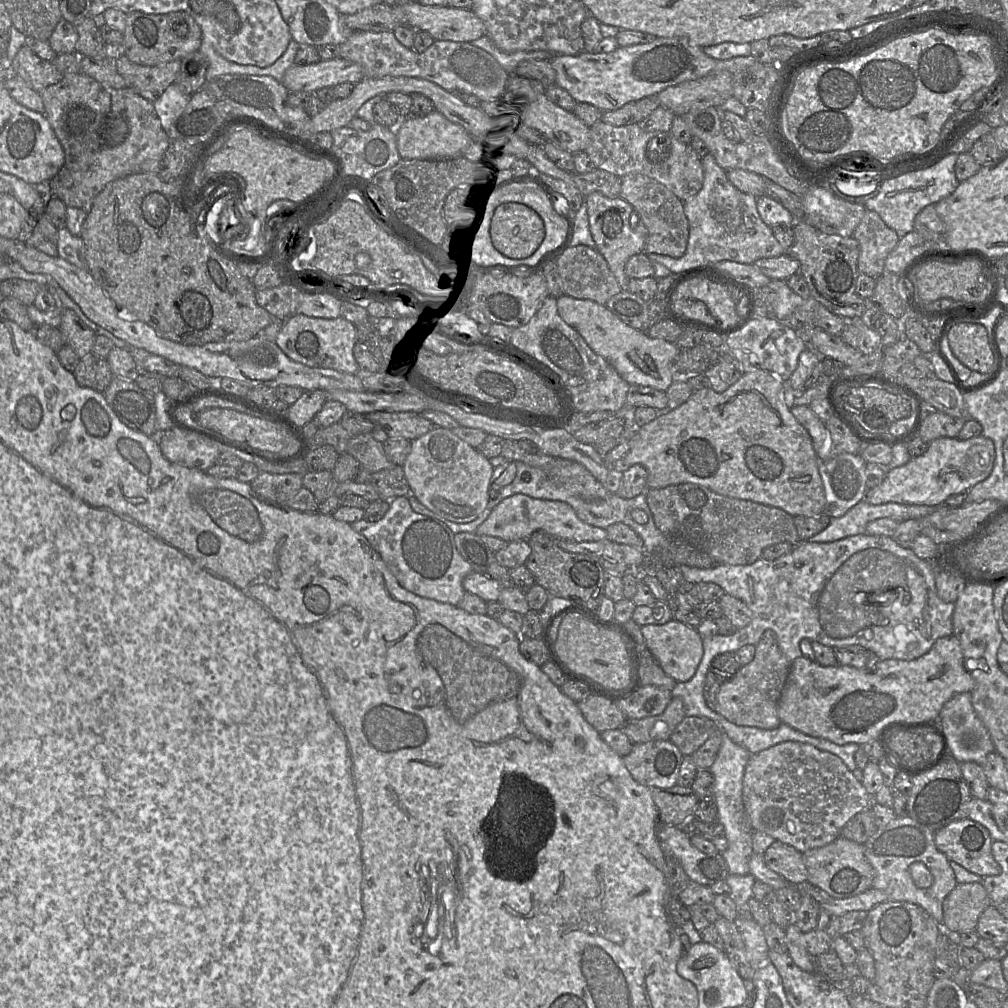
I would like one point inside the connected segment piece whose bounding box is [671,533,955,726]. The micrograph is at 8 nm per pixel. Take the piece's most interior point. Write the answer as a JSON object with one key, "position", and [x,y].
{"position":[867,590]}

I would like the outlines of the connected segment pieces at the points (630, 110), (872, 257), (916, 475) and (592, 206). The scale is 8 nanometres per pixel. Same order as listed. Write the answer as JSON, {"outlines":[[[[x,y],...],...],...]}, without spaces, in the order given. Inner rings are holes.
{"outlines":[[[[650,95],[640,100],[629,102],[617,110],[603,112],[601,121],[613,126],[637,124],[659,106],[658,95]]],[[[866,212],[852,235],[860,245],[859,273],[873,278],[885,272],[885,261],[899,242],[897,233],[888,227],[878,213]]],[[[982,435],[967,440],[937,438],[928,443],[924,454],[911,457],[906,464],[887,471],[878,486],[866,490],[863,500],[873,505],[888,502],[937,505],[950,495],[970,490],[974,485],[985,480],[991,474],[994,460],[994,443]]],[[[592,192],[584,198],[587,205],[590,232],[596,249],[607,261],[612,274],[622,290],[628,290],[630,278],[625,273],[628,259],[644,251],[647,242],[647,229],[635,215],[634,208],[621,197],[609,198],[600,192]]]]}

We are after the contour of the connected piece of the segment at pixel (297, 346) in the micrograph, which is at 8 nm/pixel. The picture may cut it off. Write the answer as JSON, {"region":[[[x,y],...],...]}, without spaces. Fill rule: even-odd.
{"region":[[[301,313],[288,318],[275,339],[277,346],[293,361],[309,367],[328,368],[348,374],[356,374],[360,369],[353,355],[356,342],[356,326],[343,316],[323,319]]]}

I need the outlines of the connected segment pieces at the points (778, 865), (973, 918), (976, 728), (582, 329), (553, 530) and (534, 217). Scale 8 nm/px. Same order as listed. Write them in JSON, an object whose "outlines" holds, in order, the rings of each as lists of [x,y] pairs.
{"outlines":[[[[776,840],[763,857],[768,868],[782,876],[789,885],[801,886],[808,881],[803,853],[794,847]]],[[[957,883],[943,901],[942,928],[952,935],[974,931],[980,915],[990,904],[982,883]]],[[[970,692],[955,694],[947,701],[940,710],[938,721],[946,735],[950,753],[959,763],[975,762],[982,765],[987,755],[995,751],[987,728],[972,706]]],[[[561,295],[557,299],[560,317],[575,329],[587,345],[602,356],[629,384],[649,386],[666,391],[675,380],[675,360],[679,348],[675,343],[662,338],[652,338],[647,332],[636,330],[625,324],[605,305],[588,299],[576,299]]],[[[523,493],[504,498],[496,505],[475,533],[479,536],[495,536],[510,542],[528,540],[536,531],[545,531],[553,538],[563,538],[575,542],[599,541],[607,538],[605,528],[593,526],[582,521],[570,504],[560,500],[534,498]]],[[[509,202],[492,215],[489,238],[494,248],[507,258],[530,257],[539,248],[544,237],[542,218],[525,204]]]]}

